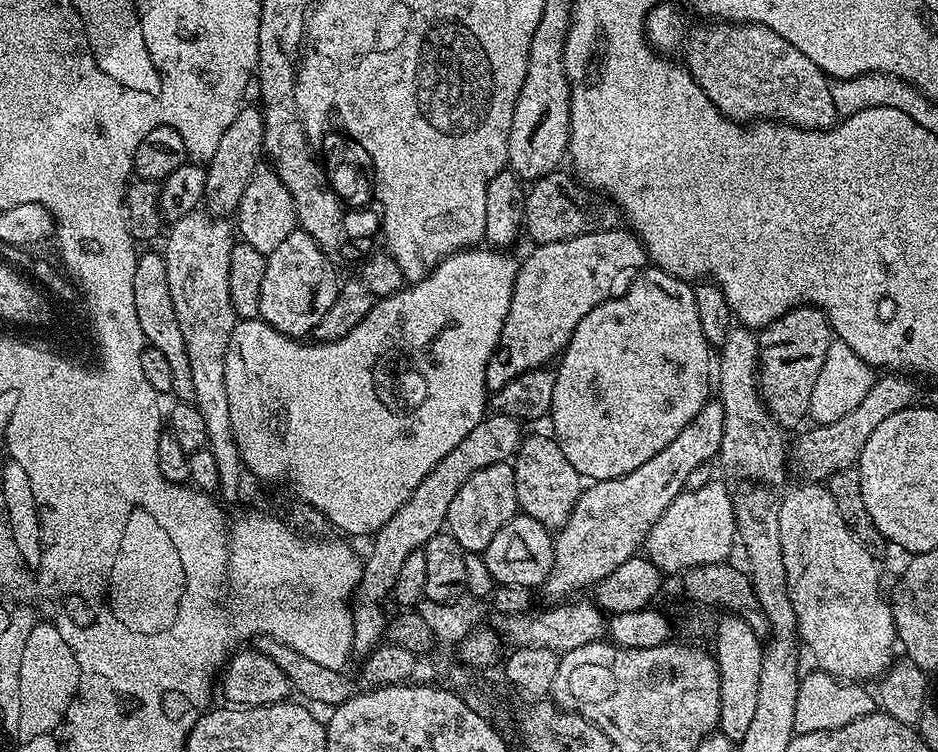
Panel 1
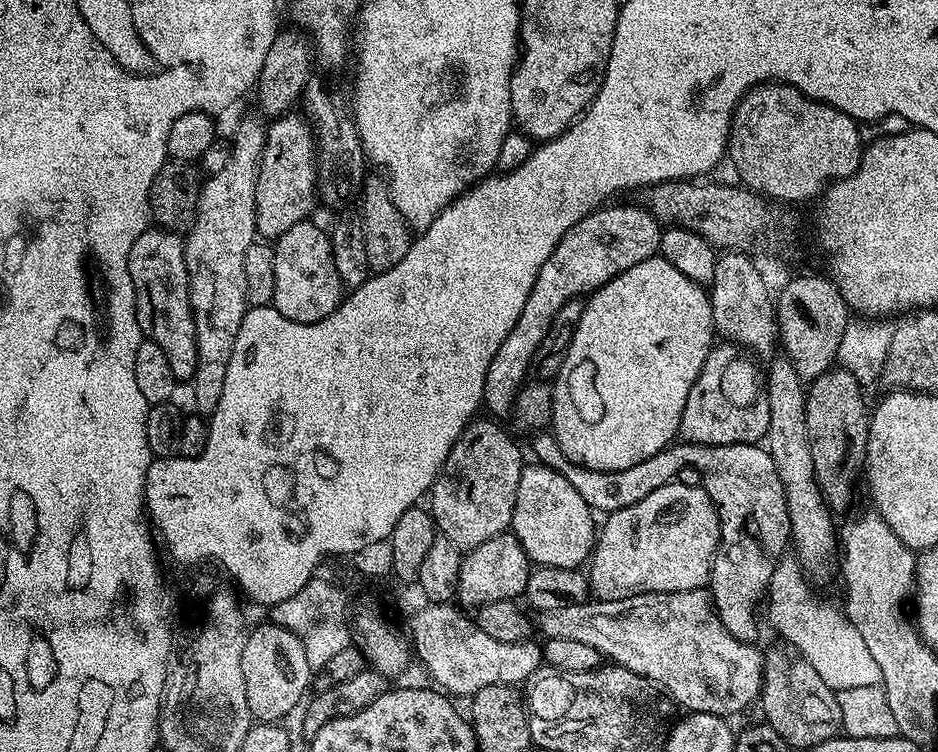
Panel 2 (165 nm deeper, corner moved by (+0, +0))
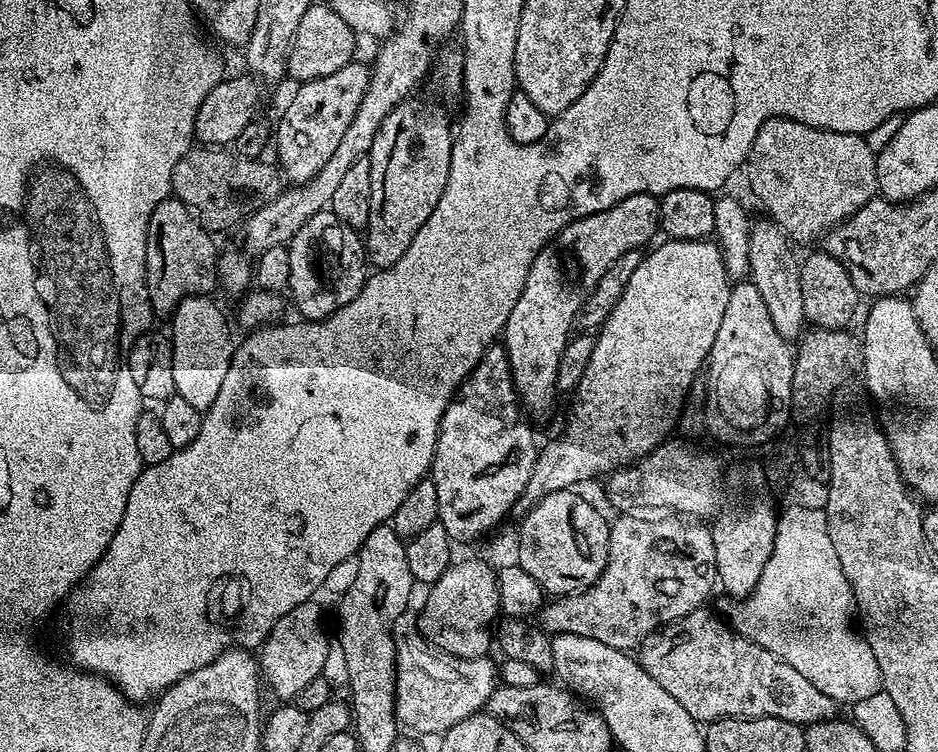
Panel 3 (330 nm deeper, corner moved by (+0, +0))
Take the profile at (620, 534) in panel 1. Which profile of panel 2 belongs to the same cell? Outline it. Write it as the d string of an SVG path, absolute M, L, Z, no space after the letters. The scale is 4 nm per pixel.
M720 342L712 347L710 354L706 358L706 362L702 362L702 370L698 374L698 378L694 382L694 386L690 386L690 398L686 398L686 406L682 410L682 422L678 433L681 441L689 444L754 444L763 441L768 434L770 426L770 398L768 397L768 381L766 372L763 367L759 368L755 364L757 361L745 349L731 343Z

